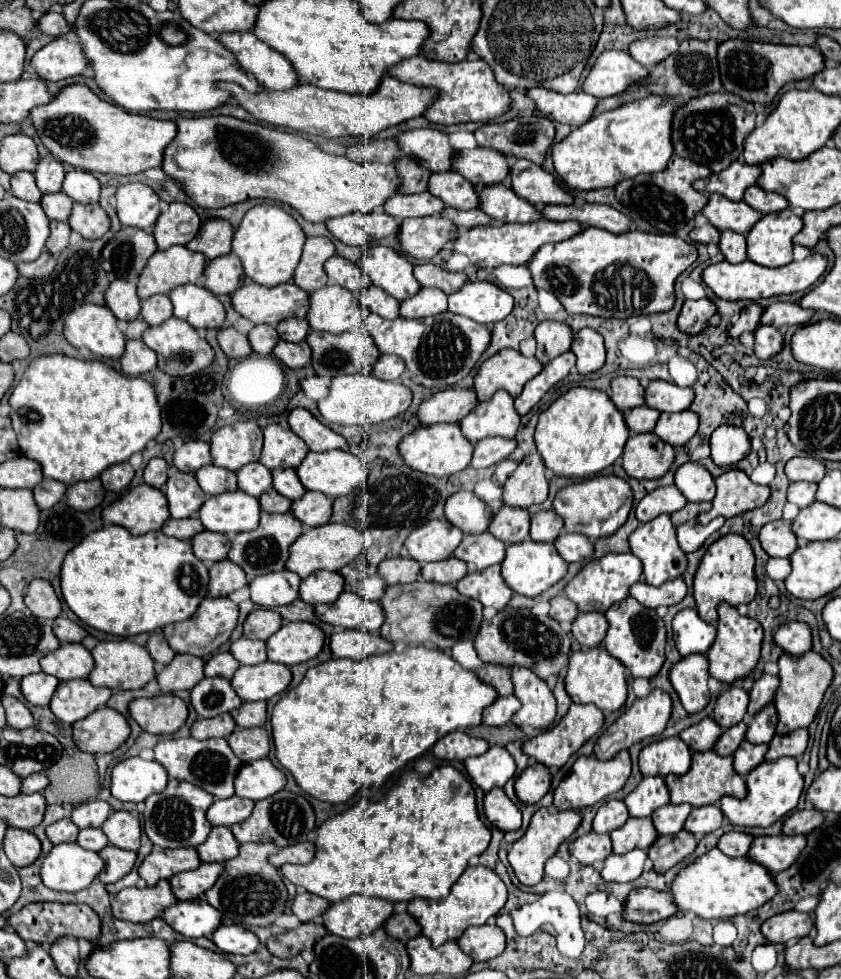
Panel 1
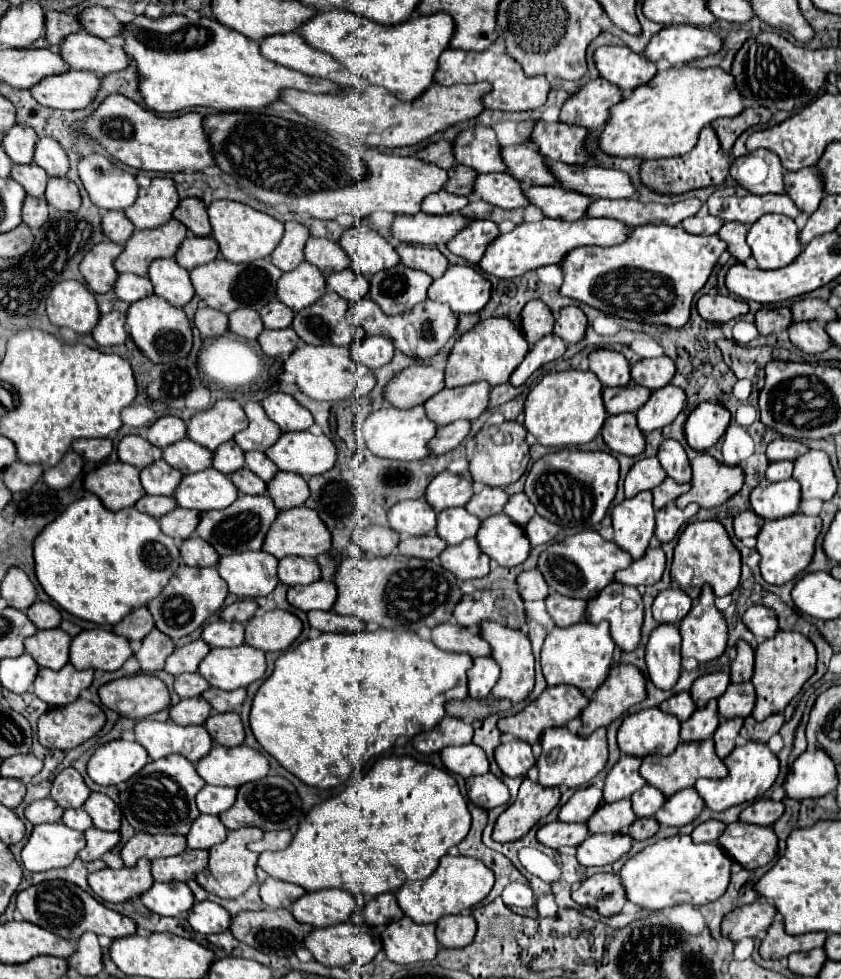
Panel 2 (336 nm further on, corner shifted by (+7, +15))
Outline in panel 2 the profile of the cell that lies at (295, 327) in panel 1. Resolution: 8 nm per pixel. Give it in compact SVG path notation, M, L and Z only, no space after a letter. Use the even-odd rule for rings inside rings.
M272 301L272 303L262 307L260 315L262 315L262 321L264 321L266 329L284 329L284 327L292 325L294 311L290 311L280 301Z

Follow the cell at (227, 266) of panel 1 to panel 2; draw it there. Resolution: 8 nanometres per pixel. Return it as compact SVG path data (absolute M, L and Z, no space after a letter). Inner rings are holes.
M188 235L174 255L176 263L188 271L192 271L202 263L214 261L216 257L218 257L218 243L212 237L194 237L194 235Z

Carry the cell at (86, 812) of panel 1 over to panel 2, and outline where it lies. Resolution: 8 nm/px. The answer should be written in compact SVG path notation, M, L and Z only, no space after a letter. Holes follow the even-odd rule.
M68 767L64 771L60 771L56 775L56 779L52 781L52 791L50 797L62 807L62 809L70 809L70 807L82 807L84 801L88 799L90 789L86 787L82 775L74 769Z

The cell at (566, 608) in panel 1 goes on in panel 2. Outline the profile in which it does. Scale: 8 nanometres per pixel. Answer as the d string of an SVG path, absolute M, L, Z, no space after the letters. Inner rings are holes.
M538 569L532 571L522 571L516 577L518 583L518 593L526 603L534 603L534 601L544 601L548 595L548 585L544 581L544 577L538 573Z

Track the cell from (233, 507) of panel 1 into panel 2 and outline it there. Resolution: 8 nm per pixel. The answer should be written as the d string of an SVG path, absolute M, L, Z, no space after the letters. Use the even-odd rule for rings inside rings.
M212 467L184 475L178 489L174 491L174 499L180 507L196 511L224 509L226 505L234 503L236 497L238 489L234 489L230 477L218 473Z

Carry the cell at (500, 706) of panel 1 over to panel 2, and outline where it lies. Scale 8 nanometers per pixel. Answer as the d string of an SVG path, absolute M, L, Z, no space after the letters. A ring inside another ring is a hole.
M474 657L474 665L468 673L468 695L488 697L498 681L498 665L492 657Z

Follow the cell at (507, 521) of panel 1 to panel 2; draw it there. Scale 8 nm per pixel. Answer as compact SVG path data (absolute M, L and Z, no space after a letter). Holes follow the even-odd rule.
M484 487L480 493L472 495L472 499L466 503L466 511L480 519L486 519L490 515L502 513L506 501L508 495L504 493L502 487Z

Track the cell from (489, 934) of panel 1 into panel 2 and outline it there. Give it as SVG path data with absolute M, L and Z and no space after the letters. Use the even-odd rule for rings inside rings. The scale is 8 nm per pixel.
M470 913L446 915L436 923L436 939L442 947L466 947L476 935L476 921Z

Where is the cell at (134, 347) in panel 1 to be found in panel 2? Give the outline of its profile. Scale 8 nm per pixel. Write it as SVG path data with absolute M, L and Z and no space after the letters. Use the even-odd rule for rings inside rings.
M110 311L102 315L92 329L92 337L98 345L102 347L112 347L112 345L122 345L128 339L126 333L126 315L120 311Z

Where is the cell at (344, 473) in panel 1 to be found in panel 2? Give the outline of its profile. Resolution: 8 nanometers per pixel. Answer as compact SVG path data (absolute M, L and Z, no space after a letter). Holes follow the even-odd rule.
M300 431L300 433L282 433L278 441L266 449L266 455L270 461L278 465L280 471L292 471L302 477L312 477L312 475L322 475L330 471L336 463L336 447L326 435L312 435L310 431Z

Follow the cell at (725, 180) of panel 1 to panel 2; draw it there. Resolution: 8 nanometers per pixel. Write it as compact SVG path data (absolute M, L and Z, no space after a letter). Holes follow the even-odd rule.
M764 149L754 151L752 155L732 161L730 175L750 193L786 193L784 189L784 169L780 159Z

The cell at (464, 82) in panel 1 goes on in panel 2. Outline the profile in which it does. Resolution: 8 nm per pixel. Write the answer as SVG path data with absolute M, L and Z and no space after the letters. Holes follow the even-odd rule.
M498 39L486 51L474 53L458 49L446 49L442 53L442 61L438 65L436 83L440 85L456 85L456 83L478 83L488 81L492 83L490 95L484 97L486 109L500 109L500 111L532 111L546 103L548 93L552 89L550 81L544 75L528 77L522 71L522 65L518 65L507 54L505 40Z

